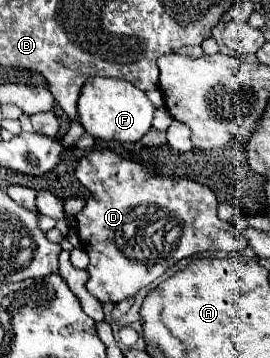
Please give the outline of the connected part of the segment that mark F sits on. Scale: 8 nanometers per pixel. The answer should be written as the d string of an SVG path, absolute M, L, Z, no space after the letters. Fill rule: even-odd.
M89 77L81 89L81 97L77 101L79 121L83 129L95 139L103 141L119 141L119 143L137 143L149 129L153 121L155 107L147 99L147 95L131 85L125 79L113 77Z

